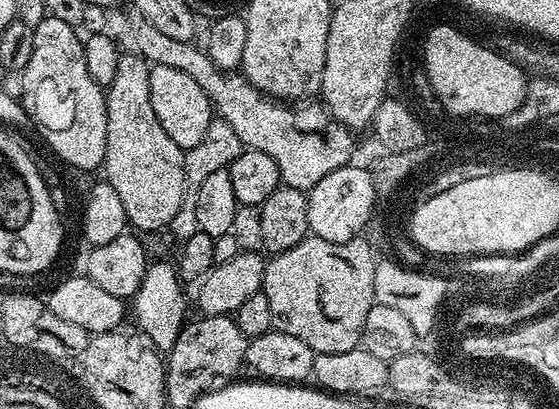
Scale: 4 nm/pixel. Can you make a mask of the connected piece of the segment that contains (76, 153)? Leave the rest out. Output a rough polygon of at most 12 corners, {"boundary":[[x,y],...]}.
{"boundary":[[41,18],[20,100],[74,169],[106,160],[103,86],[73,25]]}

